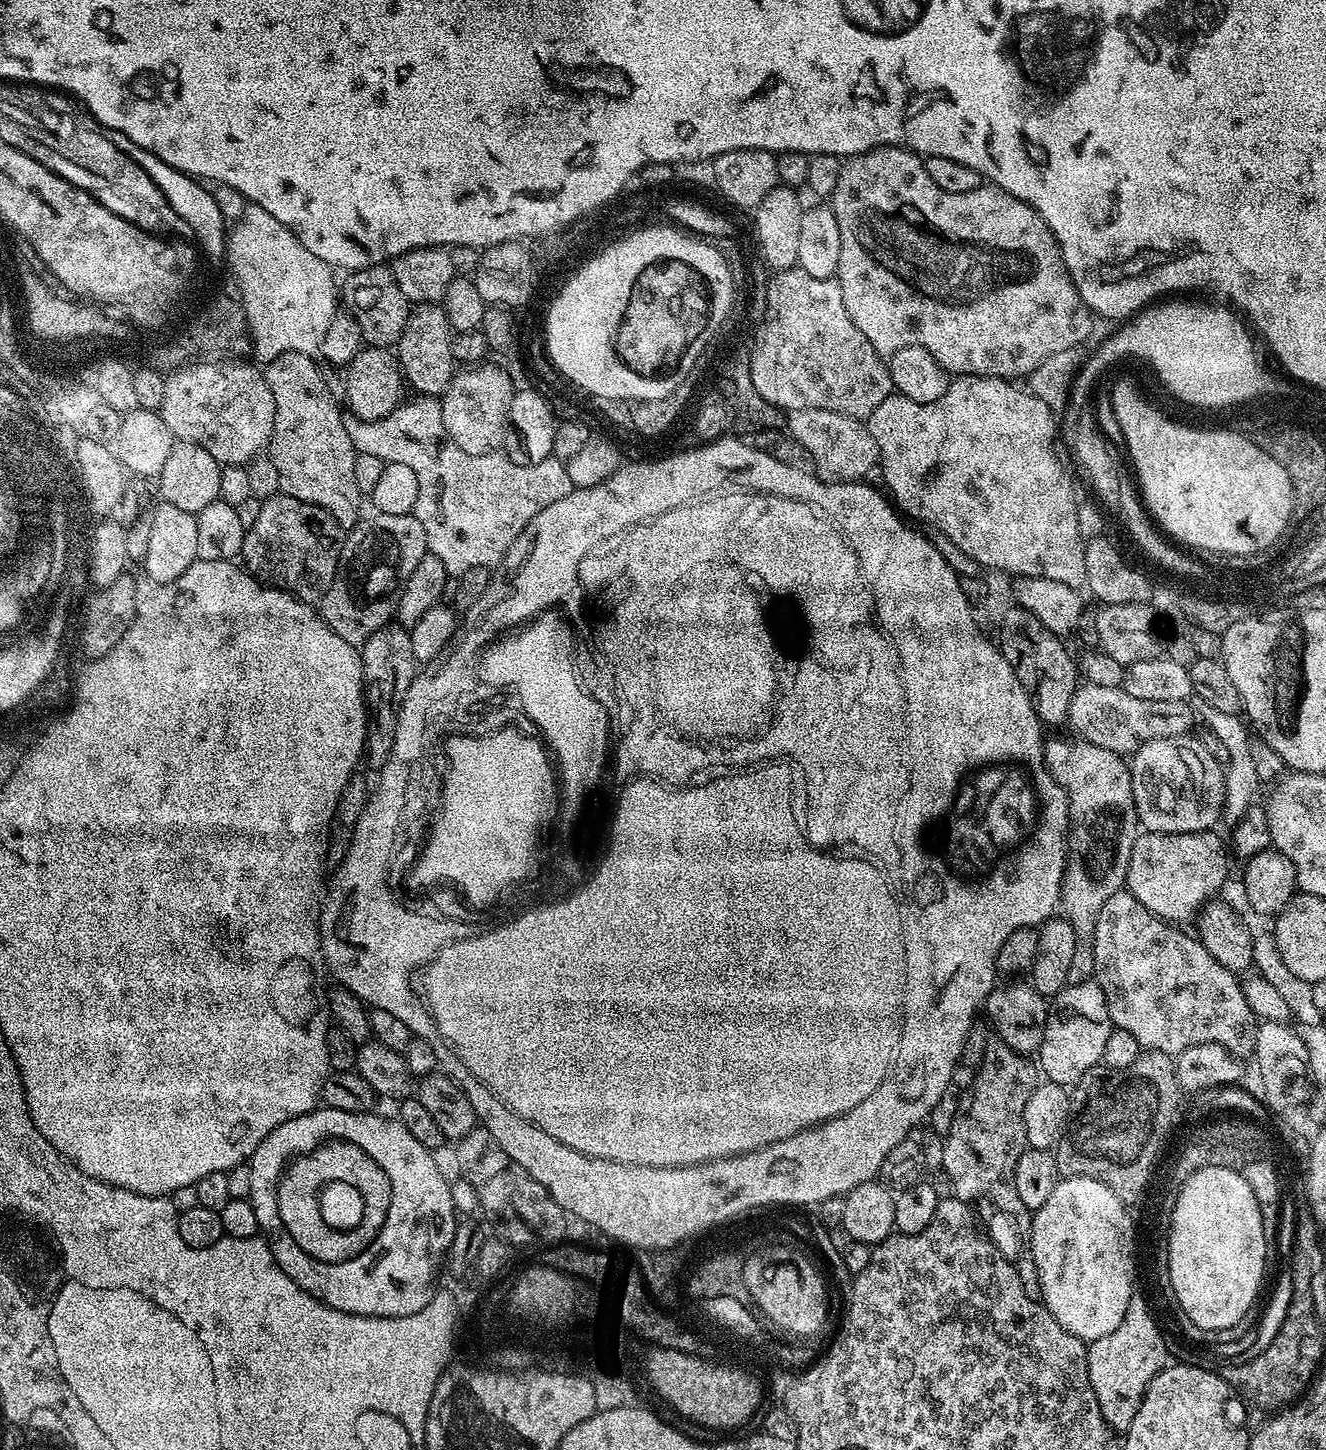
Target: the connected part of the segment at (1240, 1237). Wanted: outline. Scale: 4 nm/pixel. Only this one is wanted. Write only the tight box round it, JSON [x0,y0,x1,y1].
[1166,1168,1270,1332]

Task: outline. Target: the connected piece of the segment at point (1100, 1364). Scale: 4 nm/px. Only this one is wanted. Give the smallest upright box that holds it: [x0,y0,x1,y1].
[1088,1294,1170,1433]

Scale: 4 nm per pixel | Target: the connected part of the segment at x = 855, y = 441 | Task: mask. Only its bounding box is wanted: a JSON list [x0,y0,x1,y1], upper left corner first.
[787,408,880,482]

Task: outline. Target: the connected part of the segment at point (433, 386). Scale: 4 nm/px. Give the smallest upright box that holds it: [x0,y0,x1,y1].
[398,303,454,397]

